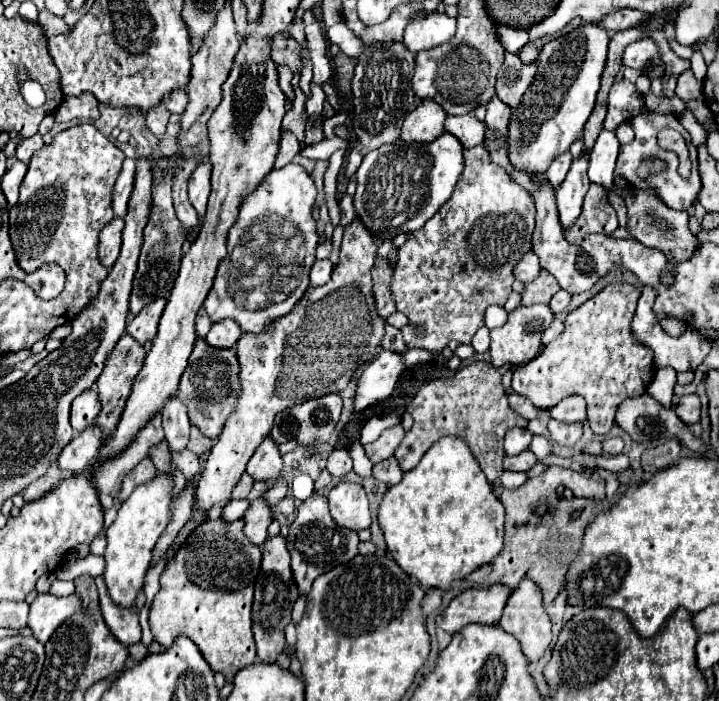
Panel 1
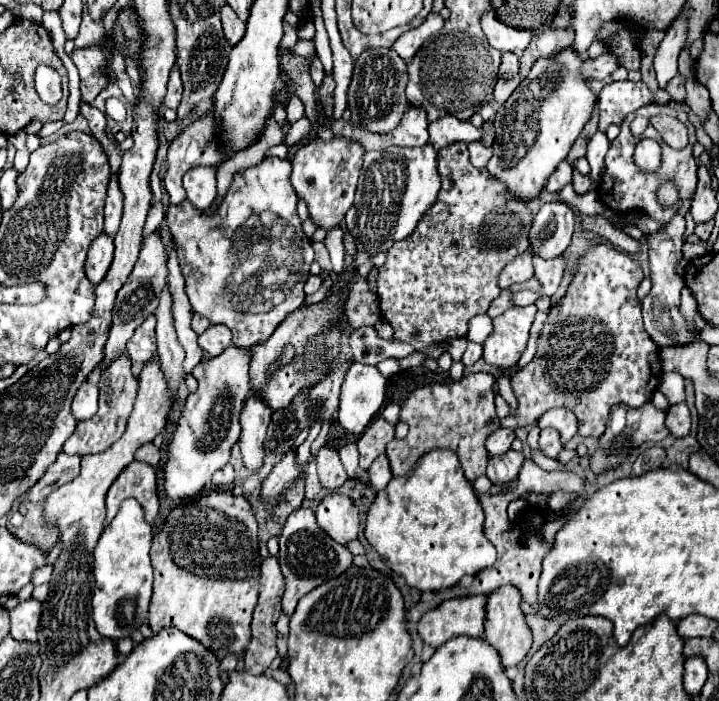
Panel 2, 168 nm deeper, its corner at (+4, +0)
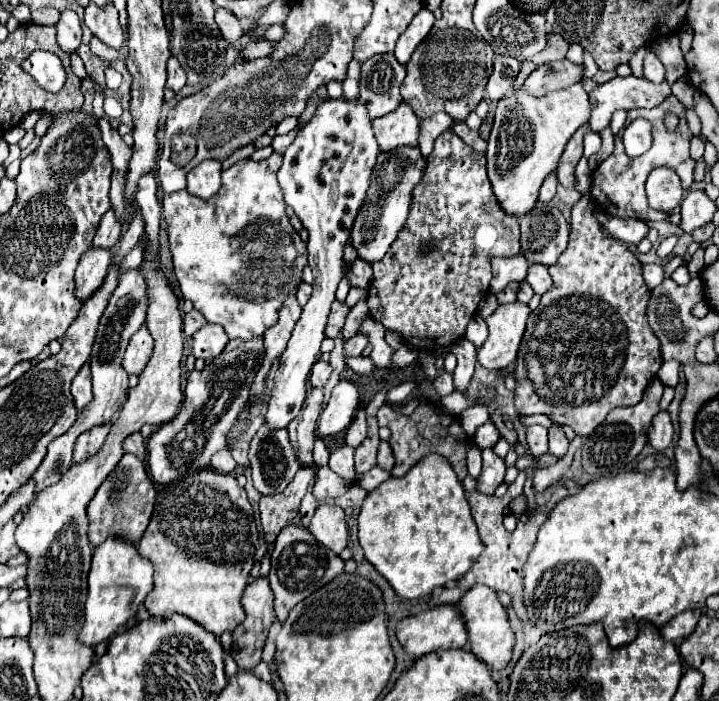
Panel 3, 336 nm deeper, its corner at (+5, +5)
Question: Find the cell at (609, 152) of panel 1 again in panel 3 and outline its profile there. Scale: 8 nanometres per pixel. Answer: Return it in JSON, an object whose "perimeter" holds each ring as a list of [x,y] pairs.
{"perimeter":[[[589,131],[589,133],[585,135],[585,141],[583,141],[583,145],[585,145],[585,157],[591,157],[591,155],[595,155],[595,153],[601,149],[601,137],[599,137],[599,133],[595,133],[595,131]]]}

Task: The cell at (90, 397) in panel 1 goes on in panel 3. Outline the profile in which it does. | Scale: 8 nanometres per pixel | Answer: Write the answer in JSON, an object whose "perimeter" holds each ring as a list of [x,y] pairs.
{"perimeter":[[[89,363],[83,365],[83,369],[77,373],[73,385],[71,385],[71,395],[75,399],[77,409],[85,409],[91,399],[93,399],[93,391],[91,391],[91,371],[89,371]]]}

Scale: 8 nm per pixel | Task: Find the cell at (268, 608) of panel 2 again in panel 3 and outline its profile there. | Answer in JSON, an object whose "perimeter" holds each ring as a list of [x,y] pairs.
{"perimeter":[[[257,577],[253,583],[247,585],[243,593],[243,607],[247,617],[233,631],[231,655],[239,669],[251,671],[261,661],[267,631],[275,621],[273,591],[269,587],[267,577]]]}

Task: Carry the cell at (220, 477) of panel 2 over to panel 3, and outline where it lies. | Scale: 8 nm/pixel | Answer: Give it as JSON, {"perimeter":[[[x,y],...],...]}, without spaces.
{"perimeter":[[[219,451],[213,455],[211,459],[211,469],[219,471],[219,473],[231,473],[235,469],[235,461],[231,457],[229,451]]]}

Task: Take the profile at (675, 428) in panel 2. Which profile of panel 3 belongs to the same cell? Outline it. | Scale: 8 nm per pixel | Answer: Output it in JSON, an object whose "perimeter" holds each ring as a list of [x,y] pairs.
{"perimeter":[[[659,411],[659,415],[653,419],[653,425],[649,429],[649,443],[657,451],[665,451],[673,441],[673,423],[667,411]]]}

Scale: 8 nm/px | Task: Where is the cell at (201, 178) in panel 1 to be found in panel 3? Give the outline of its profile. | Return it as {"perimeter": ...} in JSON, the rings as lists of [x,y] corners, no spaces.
{"perimeter":[[[201,161],[187,175],[187,191],[195,197],[209,199],[221,187],[221,163],[219,161]]]}

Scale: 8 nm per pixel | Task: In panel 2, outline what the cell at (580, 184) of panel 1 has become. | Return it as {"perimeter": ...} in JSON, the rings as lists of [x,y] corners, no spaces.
{"perimeter":[[[544,204],[532,220],[528,242],[536,256],[552,260],[564,254],[574,232],[574,214],[566,204]]]}

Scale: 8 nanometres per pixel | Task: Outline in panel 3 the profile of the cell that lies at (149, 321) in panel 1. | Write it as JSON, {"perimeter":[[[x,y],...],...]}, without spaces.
{"perimeter":[[[145,325],[131,337],[129,347],[123,357],[123,367],[127,373],[139,375],[143,371],[143,365],[147,365],[149,357],[153,353],[153,337]]]}

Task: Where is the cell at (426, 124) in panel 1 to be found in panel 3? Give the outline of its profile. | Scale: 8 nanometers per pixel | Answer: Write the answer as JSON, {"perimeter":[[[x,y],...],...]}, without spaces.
{"perimeter":[[[401,103],[387,117],[373,119],[371,125],[381,151],[391,151],[401,145],[419,145],[419,119],[407,103]]]}

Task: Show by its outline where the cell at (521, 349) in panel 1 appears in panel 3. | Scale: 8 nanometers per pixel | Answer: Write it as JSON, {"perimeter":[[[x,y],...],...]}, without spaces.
{"perimeter":[[[515,301],[499,305],[497,311],[487,317],[489,337],[477,353],[477,361],[483,367],[505,369],[515,363],[529,313],[529,305]]]}

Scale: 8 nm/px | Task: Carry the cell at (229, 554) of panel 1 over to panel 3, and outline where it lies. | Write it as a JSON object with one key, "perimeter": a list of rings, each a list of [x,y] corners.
{"perimeter":[[[203,469],[167,485],[163,491],[159,491],[151,523],[137,543],[139,553],[155,567],[155,583],[153,591],[145,599],[145,609],[153,617],[165,617],[171,613],[191,617],[215,637],[221,637],[225,631],[235,631],[235,627],[245,617],[241,595],[255,563],[257,541],[259,535],[251,503],[247,501],[245,489],[237,485],[233,475],[221,475],[217,471]]]}

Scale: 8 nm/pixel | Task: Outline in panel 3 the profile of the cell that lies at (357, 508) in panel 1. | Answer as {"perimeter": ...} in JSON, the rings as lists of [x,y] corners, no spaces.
{"perimeter":[[[321,503],[311,519],[311,533],[315,535],[315,539],[329,547],[335,553],[341,553],[347,547],[347,519],[345,519],[345,511],[339,505],[329,505],[329,503]]]}

